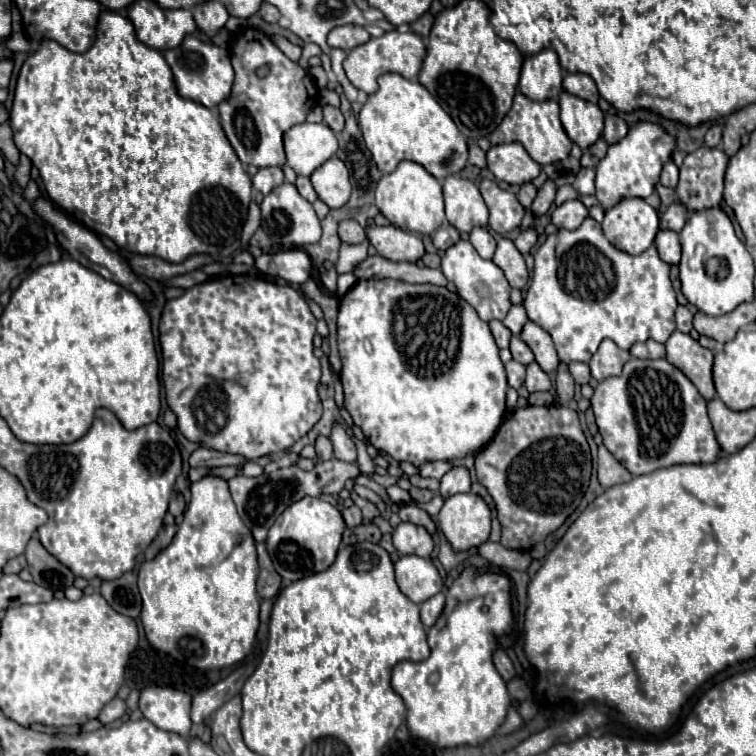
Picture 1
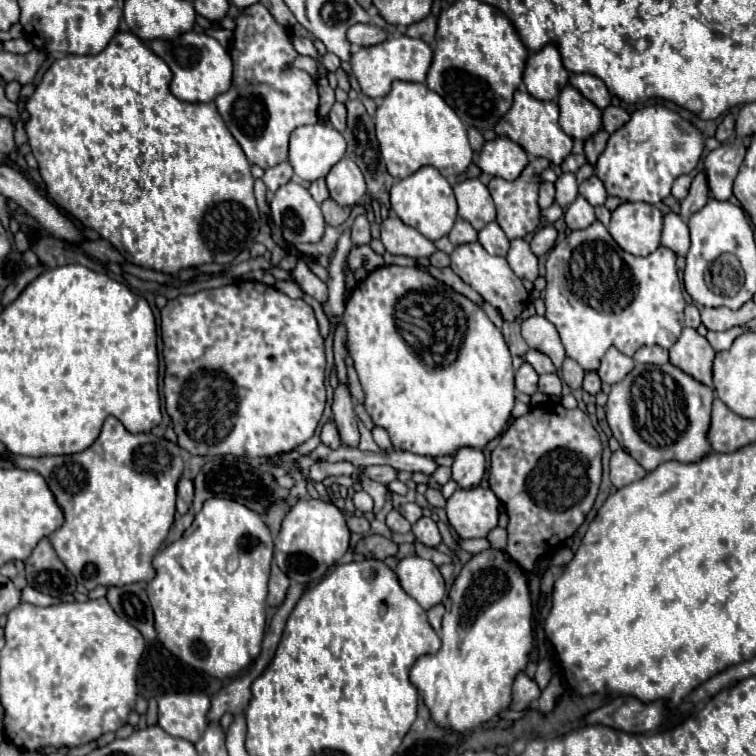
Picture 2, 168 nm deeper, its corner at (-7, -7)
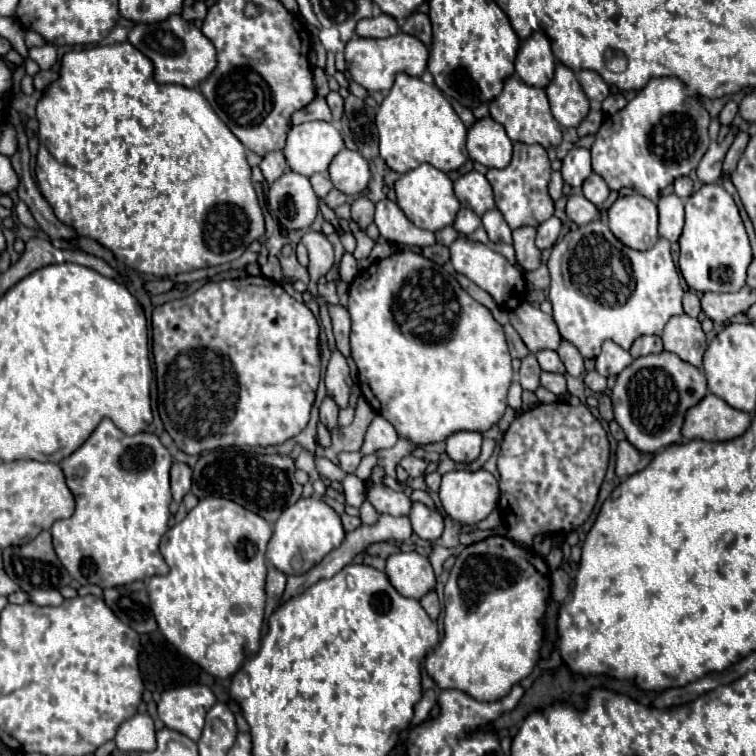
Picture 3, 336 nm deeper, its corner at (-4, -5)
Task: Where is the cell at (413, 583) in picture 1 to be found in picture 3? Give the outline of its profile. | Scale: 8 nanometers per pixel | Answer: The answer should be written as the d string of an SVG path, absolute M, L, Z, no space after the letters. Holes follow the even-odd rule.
M399 552L387 558L385 574L395 590L407 598L419 600L435 588L435 574L429 558L417 552Z

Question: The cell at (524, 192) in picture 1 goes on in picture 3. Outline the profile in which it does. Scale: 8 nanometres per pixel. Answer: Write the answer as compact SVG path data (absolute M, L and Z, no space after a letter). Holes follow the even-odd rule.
M553 172L551 176L551 182L549 182L549 194L553 196L553 200L559 200L563 196L563 178L561 178L561 172Z

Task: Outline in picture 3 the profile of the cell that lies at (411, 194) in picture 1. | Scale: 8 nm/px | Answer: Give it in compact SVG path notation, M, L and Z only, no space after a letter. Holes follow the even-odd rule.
M419 164L415 170L409 170L395 182L395 192L397 192L397 204L405 212L405 216L417 224L423 230L437 232L445 226L451 226L455 222L455 216L461 208L455 192L453 192L453 182L451 178L437 170L431 164Z

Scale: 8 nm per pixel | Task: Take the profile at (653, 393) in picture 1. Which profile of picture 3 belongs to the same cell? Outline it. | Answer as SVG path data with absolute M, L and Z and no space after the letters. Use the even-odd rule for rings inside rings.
M663 350L661 354L647 354L627 366L611 392L615 420L623 428L627 440L639 452L657 452L675 442L683 442L681 420L685 412L707 394L703 370L681 360L677 354Z

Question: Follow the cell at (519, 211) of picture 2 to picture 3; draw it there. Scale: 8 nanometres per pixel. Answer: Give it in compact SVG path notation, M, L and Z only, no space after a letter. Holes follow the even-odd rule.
M513 142L513 158L509 166L497 170L489 168L485 174L495 192L495 204L503 212L511 230L521 226L539 226L555 212L555 202L549 196L549 180L551 180L551 162L547 150L541 144L523 144Z

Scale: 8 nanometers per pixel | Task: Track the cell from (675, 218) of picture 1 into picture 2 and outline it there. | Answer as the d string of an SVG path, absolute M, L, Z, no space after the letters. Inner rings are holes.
M698 172L692 180L688 196L680 202L680 218L688 220L694 212L704 208L708 202L708 186L704 182L704 172Z

